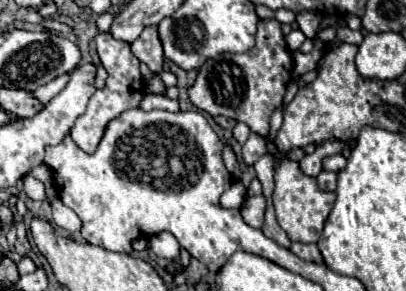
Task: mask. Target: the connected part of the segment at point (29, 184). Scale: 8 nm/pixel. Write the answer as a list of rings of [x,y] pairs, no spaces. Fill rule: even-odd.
[[[25,175],[22,178],[24,184],[24,192],[34,201],[46,200],[45,187],[42,182],[38,181],[32,175]]]

